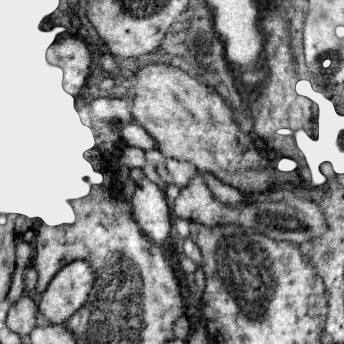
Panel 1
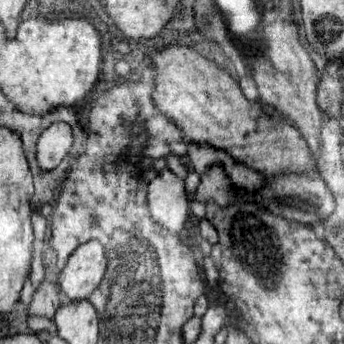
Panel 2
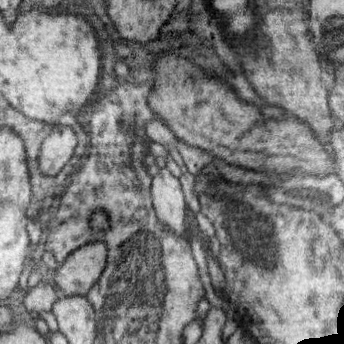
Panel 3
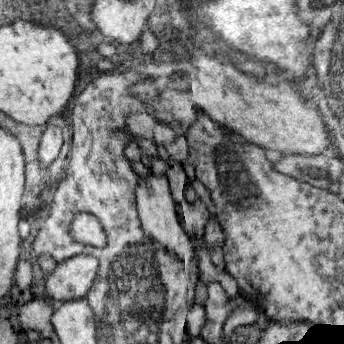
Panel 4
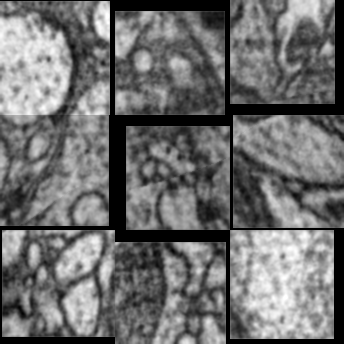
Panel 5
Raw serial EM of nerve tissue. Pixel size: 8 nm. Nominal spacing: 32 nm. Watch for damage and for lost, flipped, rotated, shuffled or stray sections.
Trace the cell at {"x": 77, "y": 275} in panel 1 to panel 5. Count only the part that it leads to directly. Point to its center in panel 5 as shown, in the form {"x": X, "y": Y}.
{"x": 80, "y": 259}

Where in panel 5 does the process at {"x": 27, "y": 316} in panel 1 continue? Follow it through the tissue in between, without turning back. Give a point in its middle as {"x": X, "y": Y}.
{"x": 47, "y": 302}

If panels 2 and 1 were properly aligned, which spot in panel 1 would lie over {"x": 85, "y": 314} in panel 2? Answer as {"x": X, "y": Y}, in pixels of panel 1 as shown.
{"x": 62, "y": 335}

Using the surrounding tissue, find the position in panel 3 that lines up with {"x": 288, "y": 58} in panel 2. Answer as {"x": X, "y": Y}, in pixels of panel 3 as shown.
{"x": 295, "y": 60}

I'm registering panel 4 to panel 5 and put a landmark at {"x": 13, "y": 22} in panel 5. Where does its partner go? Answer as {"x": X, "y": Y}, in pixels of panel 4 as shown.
{"x": 2, "y": 32}

